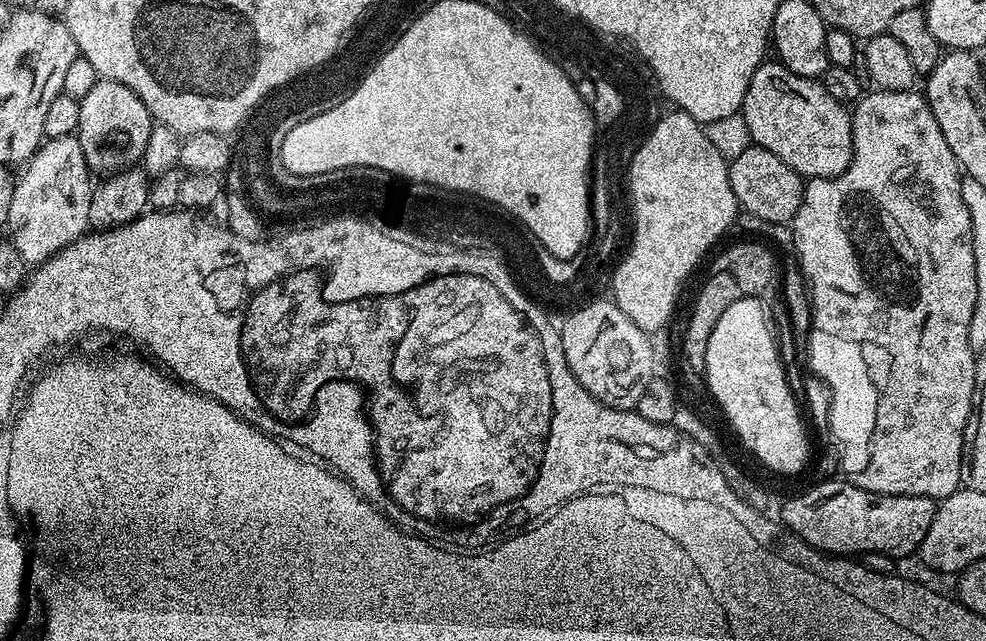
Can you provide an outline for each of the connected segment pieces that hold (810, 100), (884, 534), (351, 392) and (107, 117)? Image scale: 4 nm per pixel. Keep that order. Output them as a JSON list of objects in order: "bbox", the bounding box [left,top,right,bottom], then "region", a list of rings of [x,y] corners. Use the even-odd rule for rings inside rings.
[{"bbox":[742,62,852,180],"region":[[[765,62],[760,65],[758,70],[754,70],[754,78],[750,78],[750,86],[746,90],[742,115],[745,118],[752,144],[755,145],[755,147],[770,150],[770,154],[774,154],[774,158],[782,158],[782,162],[786,162],[786,166],[790,166],[790,170],[794,170],[797,174],[808,180],[821,180],[822,178],[834,180],[836,177],[843,174],[850,166],[850,162],[852,161],[852,112],[849,111],[842,102],[838,102],[838,98],[833,98],[833,96],[826,91],[823,83],[821,83],[819,79],[794,74],[779,62],[773,62],[773,64],[771,64],[771,62]]]},{"bbox":[780,478,938,558],"region":[[[838,478],[822,480],[816,484],[814,488],[786,501],[780,516],[794,536],[827,555],[863,556],[867,552],[887,554],[893,558],[910,553],[913,555],[926,537],[938,505],[937,501],[928,496],[878,495]]]},{"bbox":[292,384,420,529],"region":[[[328,384],[324,392],[320,392],[320,400],[316,400],[316,416],[304,424],[304,428],[292,428],[292,436],[309,444],[324,459],[324,464],[333,472],[347,474],[354,483],[371,498],[374,506],[386,510],[398,522],[404,522],[410,528],[420,529],[420,520],[404,520],[404,512],[400,508],[392,508],[392,500],[380,492],[380,480],[376,479],[372,468],[372,444],[368,444],[368,424],[364,424],[364,416],[360,416],[360,392],[352,388],[352,384]]]},{"bbox":[75,78,154,174],"region":[[[100,78],[79,102],[75,135],[80,141],[89,169],[93,173],[115,174],[139,165],[146,150],[146,138],[150,138],[154,123],[142,98],[138,98],[138,94],[134,94],[134,90],[122,82]]]}]

